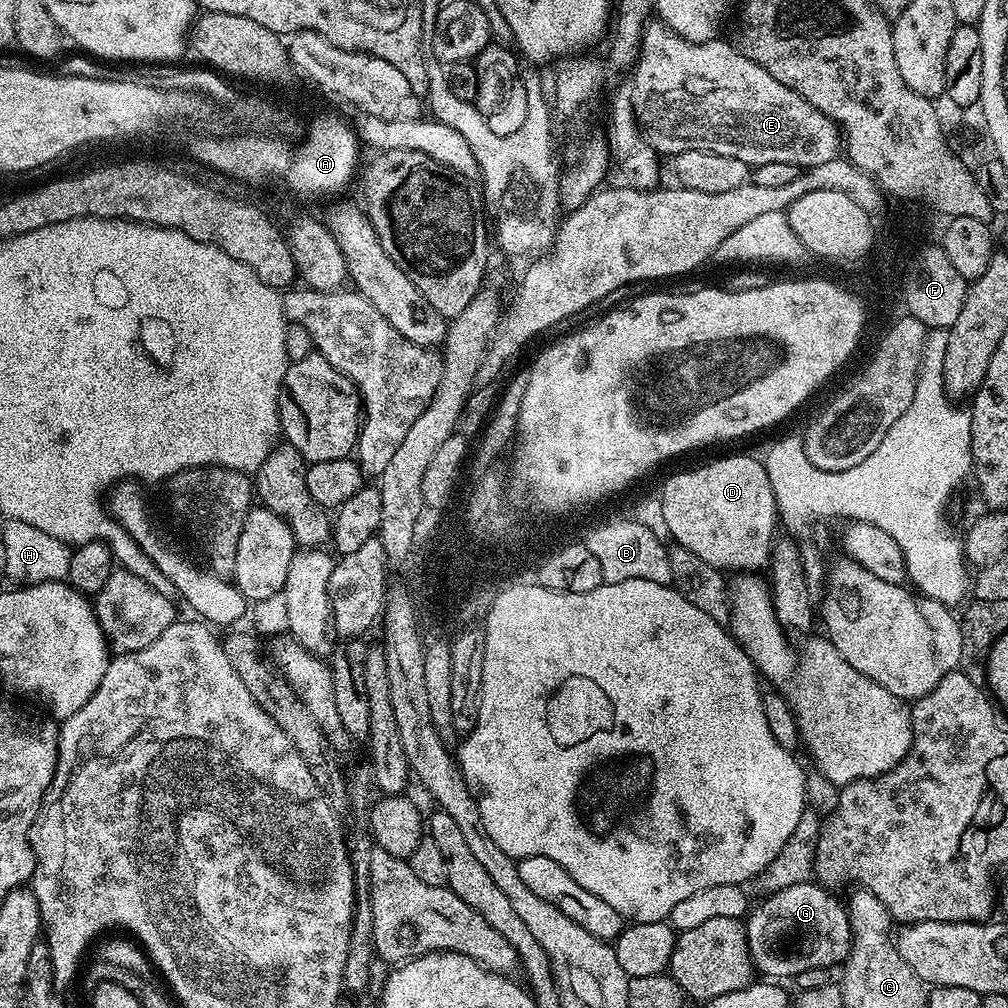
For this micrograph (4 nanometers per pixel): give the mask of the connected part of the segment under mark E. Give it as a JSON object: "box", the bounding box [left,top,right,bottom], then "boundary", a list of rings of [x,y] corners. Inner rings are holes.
{"box":[630,22,842,170],"boundary":[[[650,22],[644,28],[640,56],[630,81],[634,88],[633,110],[637,126],[650,147],[668,158],[675,158],[686,150],[706,150],[738,158],[749,166],[786,162],[803,170],[822,166],[822,162],[830,162],[841,155],[842,133],[834,121],[810,106],[794,88],[782,86],[774,74],[766,74],[762,66],[750,62],[735,43],[728,41],[727,44],[723,38],[695,44],[665,28],[663,23]]]}

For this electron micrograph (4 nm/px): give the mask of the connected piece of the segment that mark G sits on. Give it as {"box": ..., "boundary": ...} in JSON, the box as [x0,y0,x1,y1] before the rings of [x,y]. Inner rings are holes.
{"box":[745,882,852,980],"boundary":[[[818,882],[795,883],[794,886],[769,893],[764,900],[749,911],[745,921],[748,955],[753,967],[772,980],[793,979],[803,970],[834,968],[847,961],[852,951],[852,928],[849,926],[847,907],[832,896],[829,889]]]}

